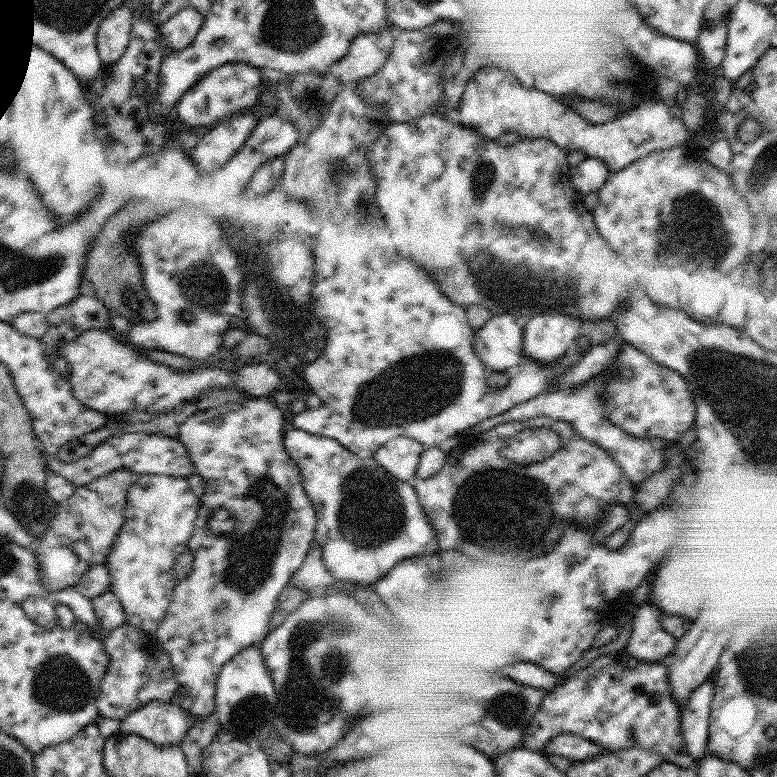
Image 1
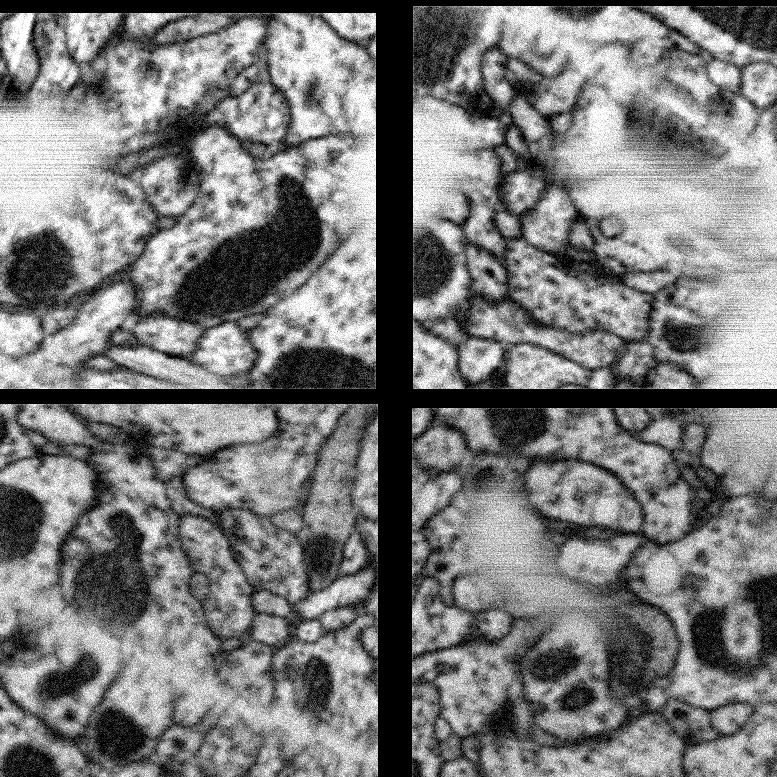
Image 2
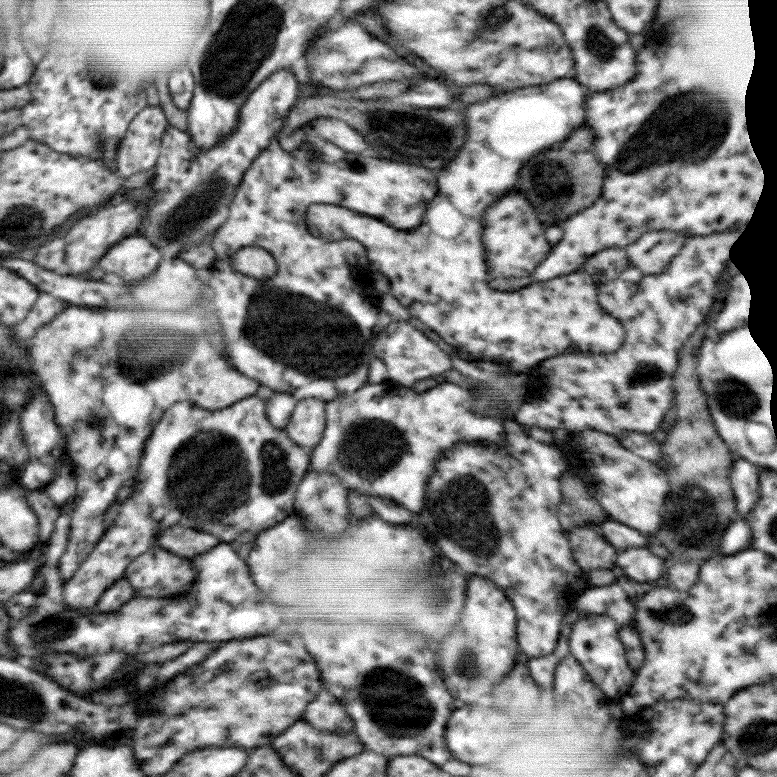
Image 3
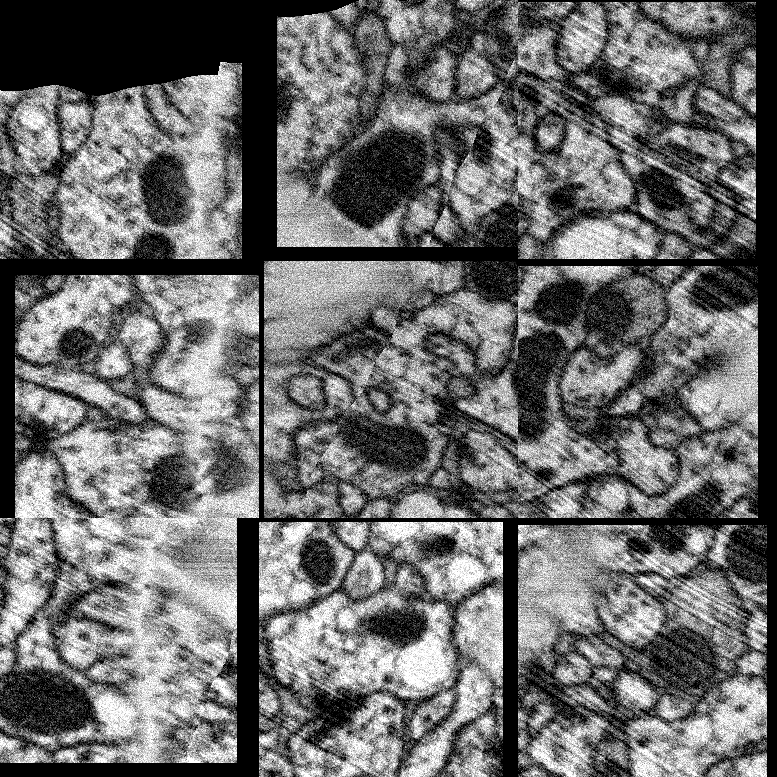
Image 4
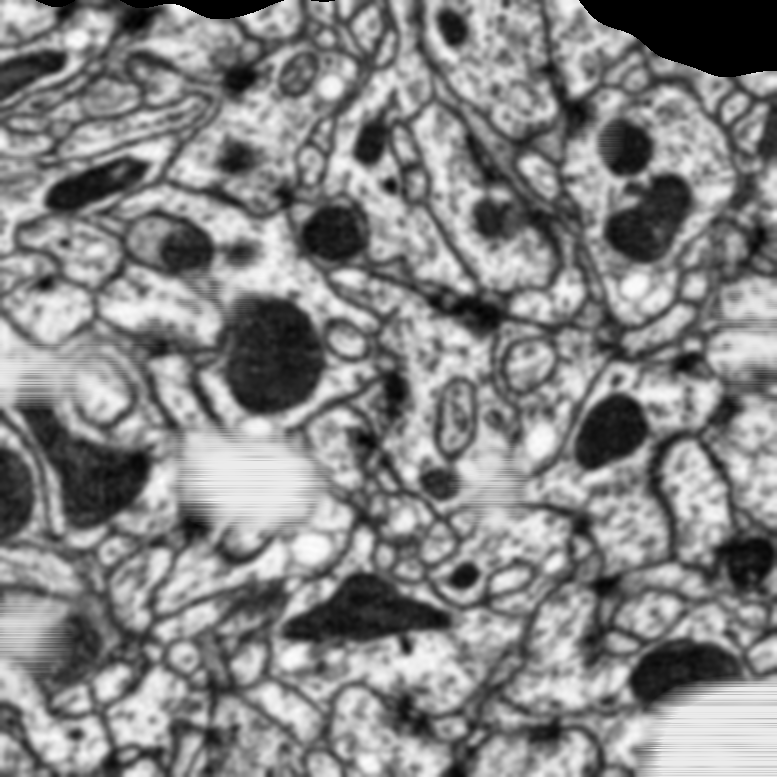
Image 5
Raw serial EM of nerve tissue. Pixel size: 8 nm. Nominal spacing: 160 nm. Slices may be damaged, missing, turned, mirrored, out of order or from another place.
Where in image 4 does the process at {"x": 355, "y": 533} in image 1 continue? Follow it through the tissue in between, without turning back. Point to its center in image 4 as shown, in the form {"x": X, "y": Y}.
{"x": 460, "y": 554}

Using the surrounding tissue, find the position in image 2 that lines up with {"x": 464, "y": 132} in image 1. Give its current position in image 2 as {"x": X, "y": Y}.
{"x": 301, "y": 142}

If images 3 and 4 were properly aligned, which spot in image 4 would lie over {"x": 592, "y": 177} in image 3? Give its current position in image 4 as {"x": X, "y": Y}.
{"x": 653, "y": 312}

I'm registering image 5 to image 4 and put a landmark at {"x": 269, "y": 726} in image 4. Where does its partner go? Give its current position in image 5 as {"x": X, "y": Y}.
{"x": 473, "y": 730}

